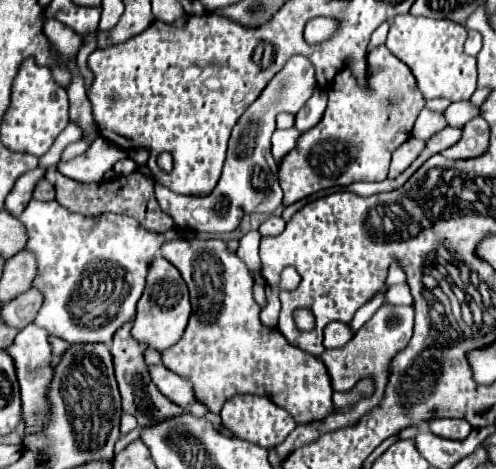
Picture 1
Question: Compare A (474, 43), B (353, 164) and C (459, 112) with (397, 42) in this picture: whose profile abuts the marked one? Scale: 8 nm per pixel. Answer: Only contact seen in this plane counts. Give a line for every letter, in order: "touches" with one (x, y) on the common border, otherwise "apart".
A: touches (464, 45)
B: touches (409, 69)
C: touches (459, 101)

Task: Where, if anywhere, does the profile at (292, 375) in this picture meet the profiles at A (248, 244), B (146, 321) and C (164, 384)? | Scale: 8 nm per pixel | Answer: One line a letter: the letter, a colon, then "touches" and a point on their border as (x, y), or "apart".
A: touches (243, 262)
B: touches (188, 298)
C: touches (181, 377)

